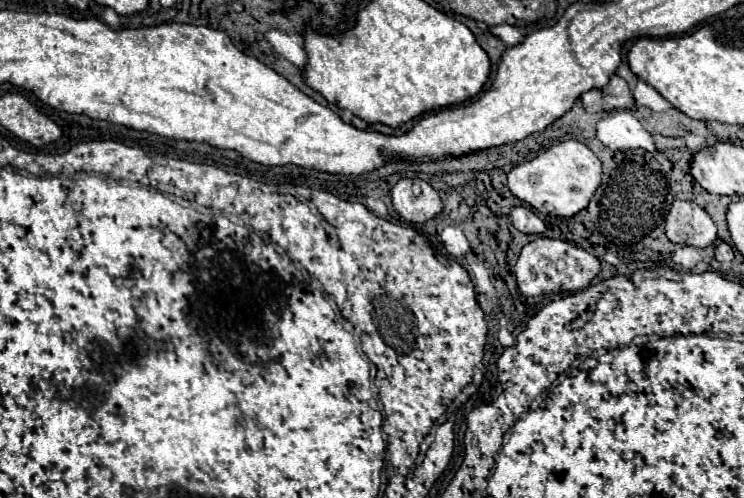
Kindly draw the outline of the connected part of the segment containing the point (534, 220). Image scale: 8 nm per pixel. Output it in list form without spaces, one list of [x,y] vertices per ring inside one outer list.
[[[514,206],[510,212],[510,222],[516,230],[524,234],[542,234],[546,232],[546,224],[526,206]]]

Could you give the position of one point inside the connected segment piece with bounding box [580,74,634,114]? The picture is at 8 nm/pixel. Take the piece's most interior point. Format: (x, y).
(616, 95)

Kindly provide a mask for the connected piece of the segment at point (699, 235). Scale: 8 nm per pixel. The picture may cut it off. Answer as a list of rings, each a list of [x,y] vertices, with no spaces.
[[[676,198],[666,216],[666,236],[676,244],[706,248],[716,240],[716,224],[696,202]]]

